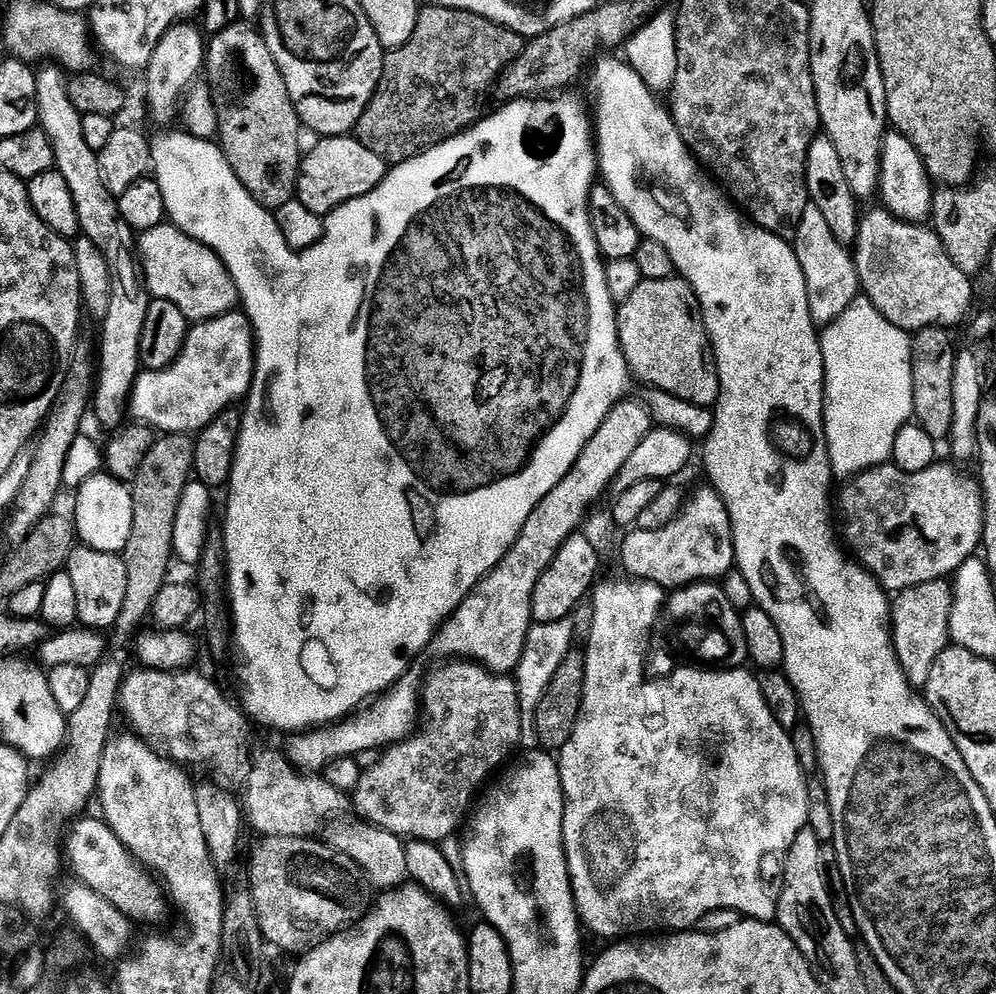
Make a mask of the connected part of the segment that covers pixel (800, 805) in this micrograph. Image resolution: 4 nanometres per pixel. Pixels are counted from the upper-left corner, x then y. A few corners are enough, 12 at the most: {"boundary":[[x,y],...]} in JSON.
{"boundary":[[597,583],[559,749],[583,927],[776,914],[808,821],[747,667],[646,678],[665,589]]}

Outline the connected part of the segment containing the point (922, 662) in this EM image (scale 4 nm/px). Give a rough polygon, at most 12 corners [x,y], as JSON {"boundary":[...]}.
{"boundary":[[947,579],[907,588],[890,608],[909,680],[949,646]]}

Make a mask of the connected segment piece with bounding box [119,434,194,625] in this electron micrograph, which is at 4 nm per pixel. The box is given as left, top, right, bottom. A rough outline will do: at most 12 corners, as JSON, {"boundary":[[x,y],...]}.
{"boundary":[[161,435],[130,481],[121,625],[148,620],[174,556],[193,441]]}

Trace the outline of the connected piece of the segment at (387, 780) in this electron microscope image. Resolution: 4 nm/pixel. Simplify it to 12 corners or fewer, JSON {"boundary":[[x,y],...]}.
{"boundary":[[448,662],[356,808],[441,842],[517,751],[515,679]]}

